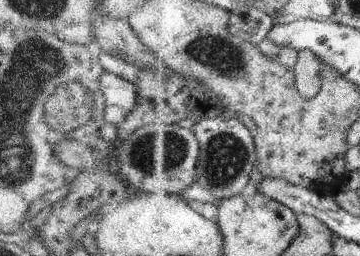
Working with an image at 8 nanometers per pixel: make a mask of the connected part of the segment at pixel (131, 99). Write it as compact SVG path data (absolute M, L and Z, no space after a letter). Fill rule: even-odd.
M109 72L101 75L99 83L106 96L104 121L116 126L121 125L137 107L137 87L117 74Z

